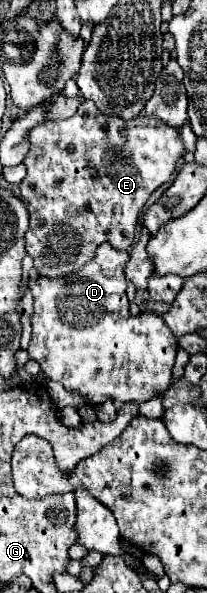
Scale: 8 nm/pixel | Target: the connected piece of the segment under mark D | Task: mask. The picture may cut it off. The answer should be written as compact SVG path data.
M103 243L97 247L95 251L95 257L89 259L85 263L85 267L81 267L77 273L69 273L65 279L49 279L49 277L37 277L35 281L29 281L29 289L31 289L31 283L33 283L33 305L35 305L35 315L31 319L31 327L33 327L33 337L31 337L31 345L27 349L29 357L35 359L39 365L41 365L41 371L53 379L53 381L59 381L67 391L75 391L79 395L83 395L89 403L93 403L95 407L105 403L107 399L113 399L113 405L117 409L121 409L123 405L127 403L143 403L143 401L149 401L153 399L157 393L165 391L169 385L171 385L171 369L173 369L173 363L175 363L175 353L177 353L177 345L175 345L175 337L173 333L169 331L169 327L165 327L163 319L155 312L141 312L137 316L132 316L129 313L129 301L127 301L127 295L125 295L125 263L129 261L129 253L127 251L119 251L119 249L113 249L109 243Z

